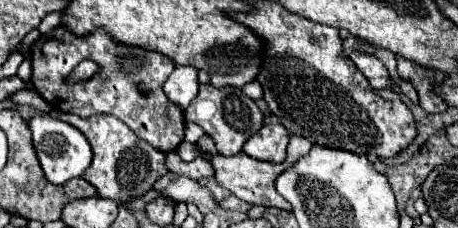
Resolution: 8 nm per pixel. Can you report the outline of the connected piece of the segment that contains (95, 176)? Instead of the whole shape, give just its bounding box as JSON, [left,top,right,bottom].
[52,110,168,202]

